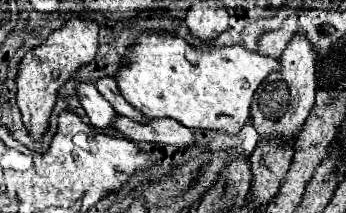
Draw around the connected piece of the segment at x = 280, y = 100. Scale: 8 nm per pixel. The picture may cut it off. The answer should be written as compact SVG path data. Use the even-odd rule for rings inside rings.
M294 34L294 38L284 48L282 56L278 58L280 70L268 74L268 78L258 86L254 100L252 100L252 120L256 130L260 130L260 138L272 138L272 134L290 134L290 128L294 128L294 134L302 130L302 124L308 116L308 112L314 106L314 94L316 94L316 58L318 50L304 34Z

